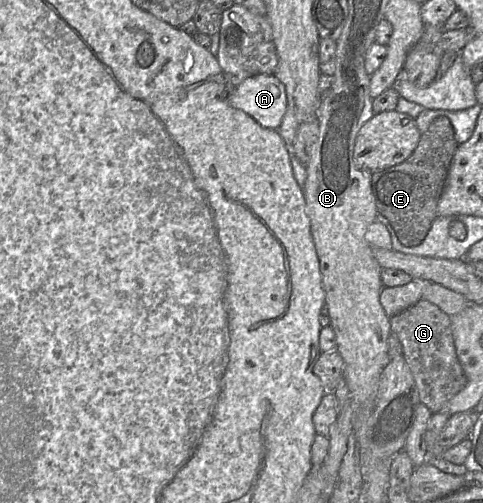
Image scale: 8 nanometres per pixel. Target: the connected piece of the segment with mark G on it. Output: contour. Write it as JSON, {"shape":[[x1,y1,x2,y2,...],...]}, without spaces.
{"shape":[[422,298,391,317,390,328,402,344,402,356,410,367,421,402,432,414,441,412,467,383,456,355,450,316]]}

